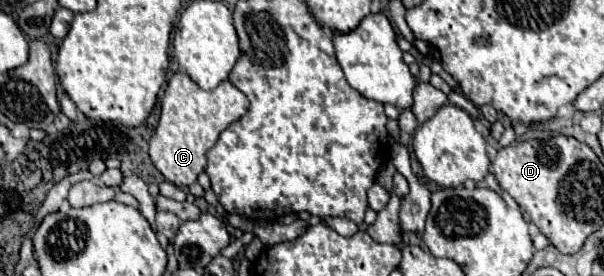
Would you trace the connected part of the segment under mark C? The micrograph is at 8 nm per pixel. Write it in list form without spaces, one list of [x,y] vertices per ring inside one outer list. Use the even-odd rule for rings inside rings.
[[[176,72],[162,98],[162,114],[150,138],[150,158],[166,180],[176,186],[190,186],[208,164],[208,150],[216,144],[222,130],[248,112],[248,98],[230,82],[220,82],[214,90],[202,90],[186,72]]]

